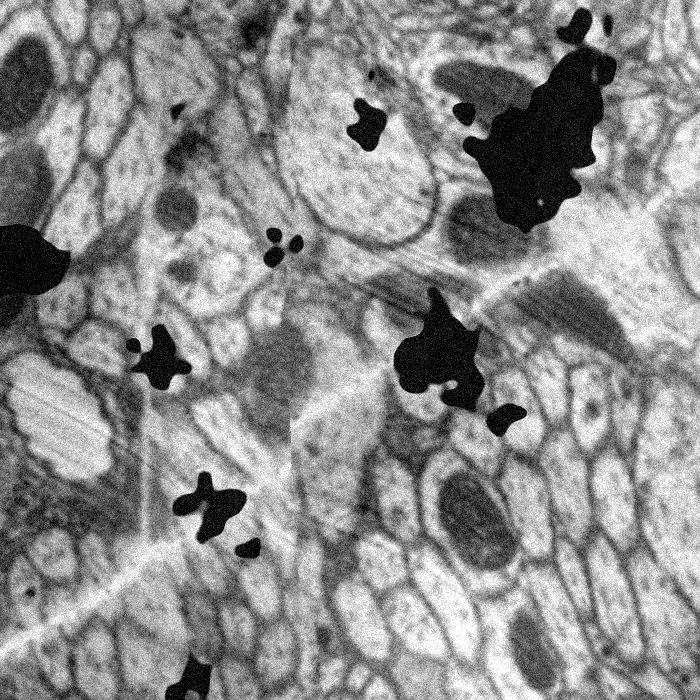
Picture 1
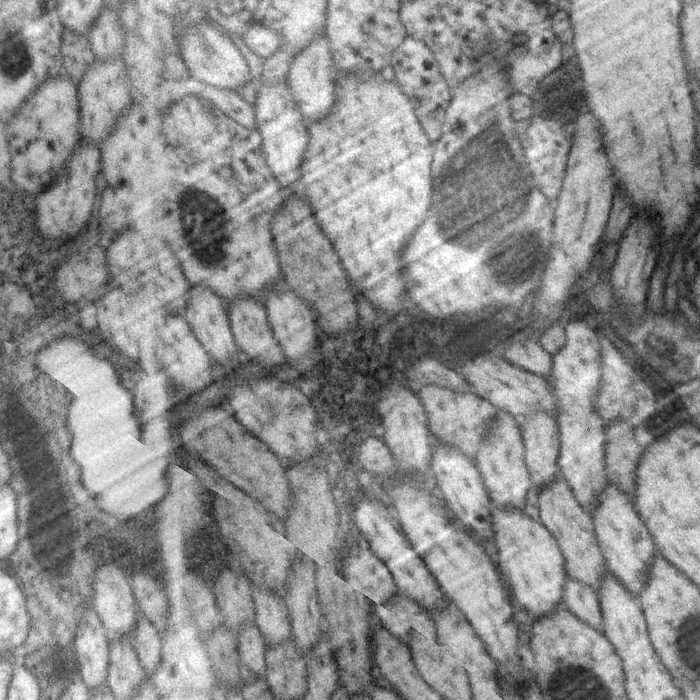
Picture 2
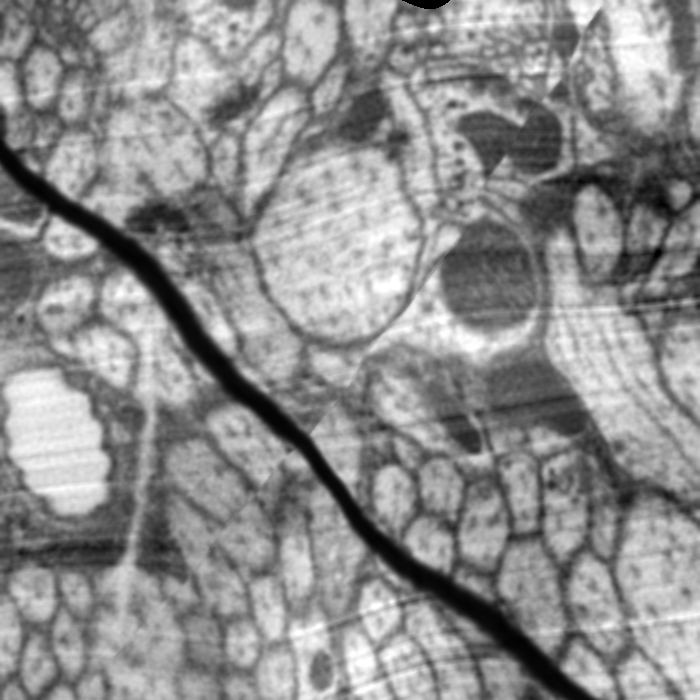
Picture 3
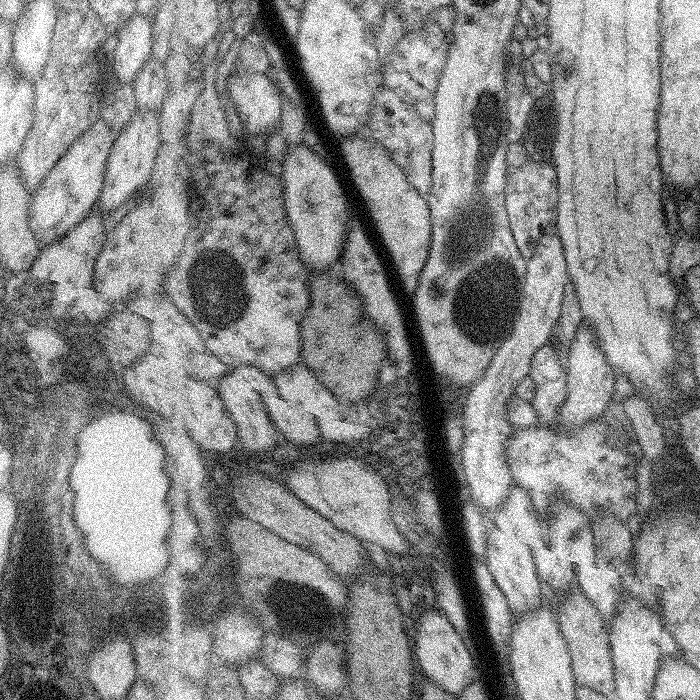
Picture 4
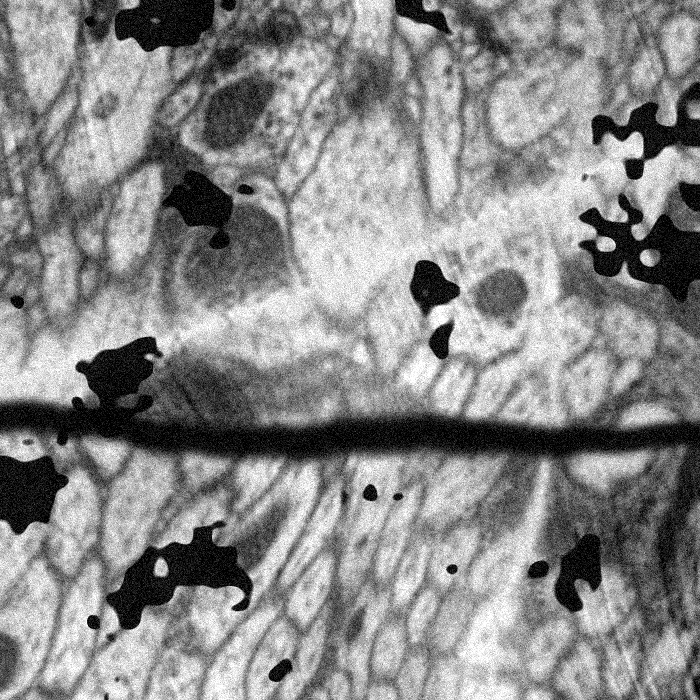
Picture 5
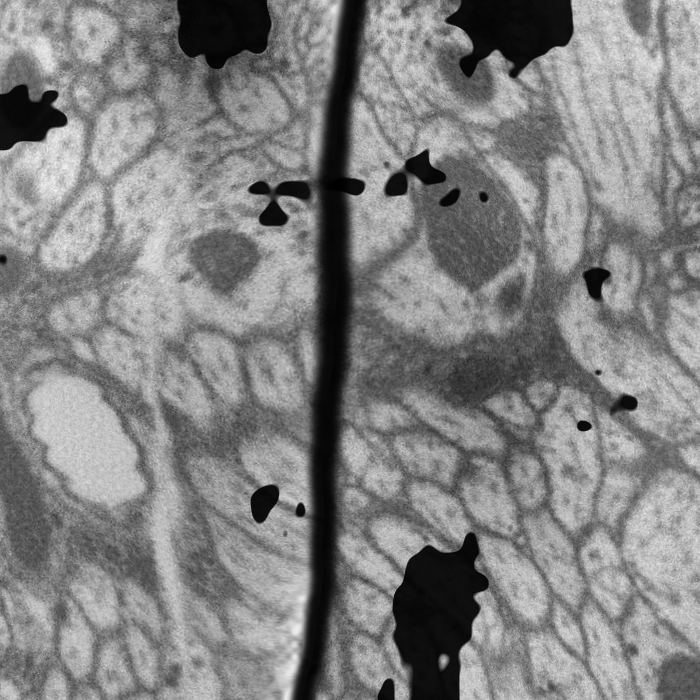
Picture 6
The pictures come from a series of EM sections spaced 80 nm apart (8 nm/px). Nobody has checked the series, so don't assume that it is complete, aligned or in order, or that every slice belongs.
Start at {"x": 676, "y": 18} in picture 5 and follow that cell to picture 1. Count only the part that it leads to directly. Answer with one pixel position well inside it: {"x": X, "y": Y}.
{"x": 68, "y": 9}

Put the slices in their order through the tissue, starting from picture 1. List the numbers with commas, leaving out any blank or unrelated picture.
1, 3, 5, 6, 2, 4

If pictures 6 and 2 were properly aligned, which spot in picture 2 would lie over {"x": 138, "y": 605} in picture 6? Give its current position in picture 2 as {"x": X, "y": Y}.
{"x": 144, "y": 582}

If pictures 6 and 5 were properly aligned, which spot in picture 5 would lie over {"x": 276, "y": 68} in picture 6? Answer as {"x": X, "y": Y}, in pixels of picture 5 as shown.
{"x": 500, "y": 72}

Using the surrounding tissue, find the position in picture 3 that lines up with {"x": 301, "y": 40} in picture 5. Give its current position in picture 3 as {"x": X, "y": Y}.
{"x": 453, "y": 82}

